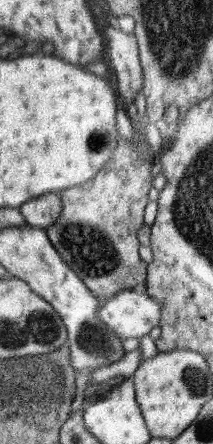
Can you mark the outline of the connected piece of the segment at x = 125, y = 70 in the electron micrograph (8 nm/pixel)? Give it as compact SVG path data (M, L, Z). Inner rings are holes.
M116 26L104 28L104 40L106 40L106 58L112 64L110 70L114 74L114 80L118 82L118 94L124 98L124 106L134 102L138 96L138 90L144 86L144 74L140 66L140 54L138 54L138 42L134 34L124 34Z

